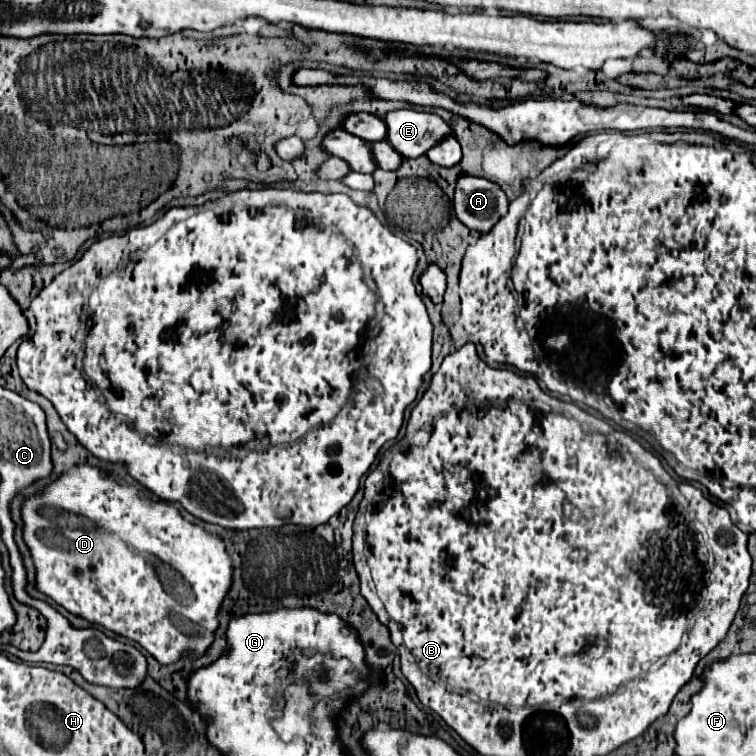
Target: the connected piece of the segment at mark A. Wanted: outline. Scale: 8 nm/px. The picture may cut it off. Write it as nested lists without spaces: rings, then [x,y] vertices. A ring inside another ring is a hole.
[[[464,175],[456,181],[454,215],[468,229],[486,233],[502,215],[506,215],[506,211],[508,199],[496,183],[470,175]]]

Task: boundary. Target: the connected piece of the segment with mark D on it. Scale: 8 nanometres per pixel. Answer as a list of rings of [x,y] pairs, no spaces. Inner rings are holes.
[[[74,465],[58,475],[56,481],[50,481],[36,495],[22,501],[20,517],[24,523],[22,537],[36,569],[34,587],[40,593],[54,599],[72,615],[142,645],[162,665],[176,663],[182,657],[196,661],[208,651],[218,629],[220,605],[232,587],[234,571],[226,545],[216,533],[184,519],[172,503],[152,501],[136,487],[122,485],[112,473],[96,465]],[[152,559],[176,569],[190,585],[194,597],[176,599],[166,593]]]

